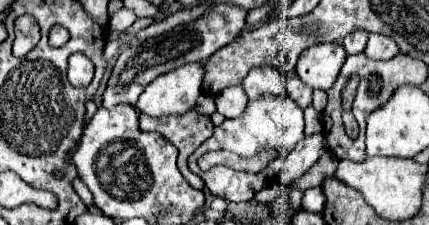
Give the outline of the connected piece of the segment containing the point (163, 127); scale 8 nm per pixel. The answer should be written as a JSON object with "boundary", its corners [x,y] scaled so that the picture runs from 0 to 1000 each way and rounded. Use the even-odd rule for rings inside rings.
{"boundary":[[[319,489],[319,507],[324,507],[329,578],[361,578],[375,604],[385,604],[399,640],[413,649],[413,667],[417,667],[413,738],[417,738],[422,773],[450,836],[469,844],[473,809],[459,773],[450,773],[436,747],[436,702],[497,596],[492,524],[478,507],[464,507],[459,489],[441,489],[441,498],[413,507],[413,516],[375,516],[375,524],[352,524],[324,489]]]}

